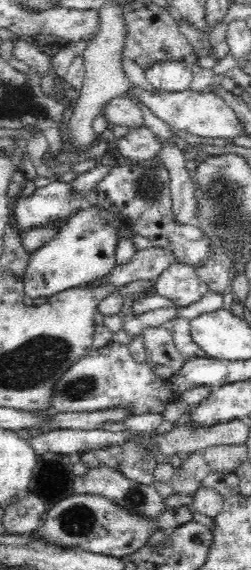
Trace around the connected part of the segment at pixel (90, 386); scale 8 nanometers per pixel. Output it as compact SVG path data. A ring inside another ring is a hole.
M119 342L91 349L79 358L55 383L50 404L55 412L96 411L113 407L129 409L131 414L163 412L167 403L175 401L166 381L161 379L146 362L137 362L129 347Z

